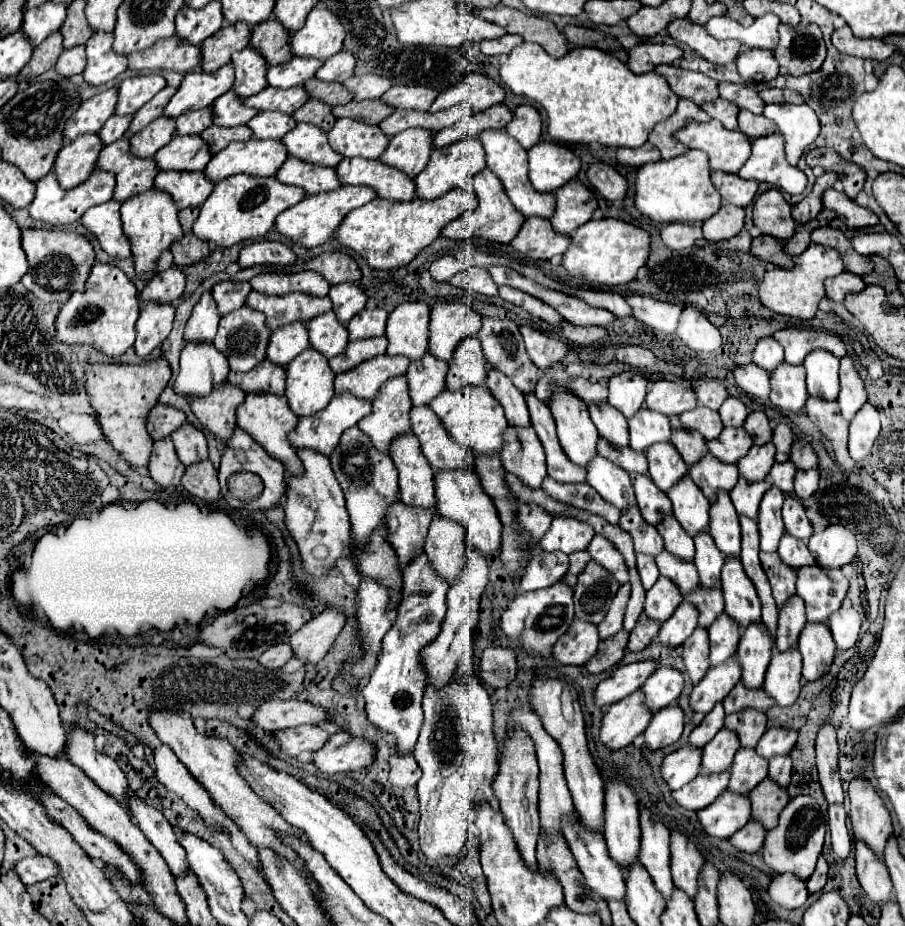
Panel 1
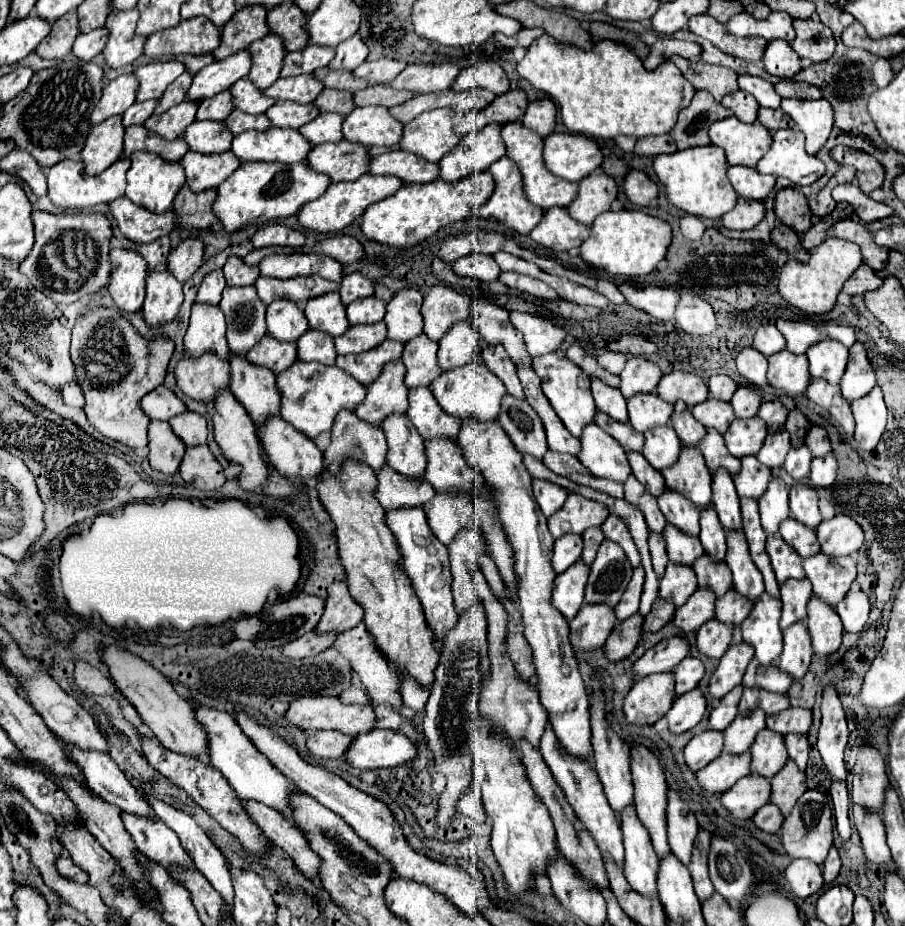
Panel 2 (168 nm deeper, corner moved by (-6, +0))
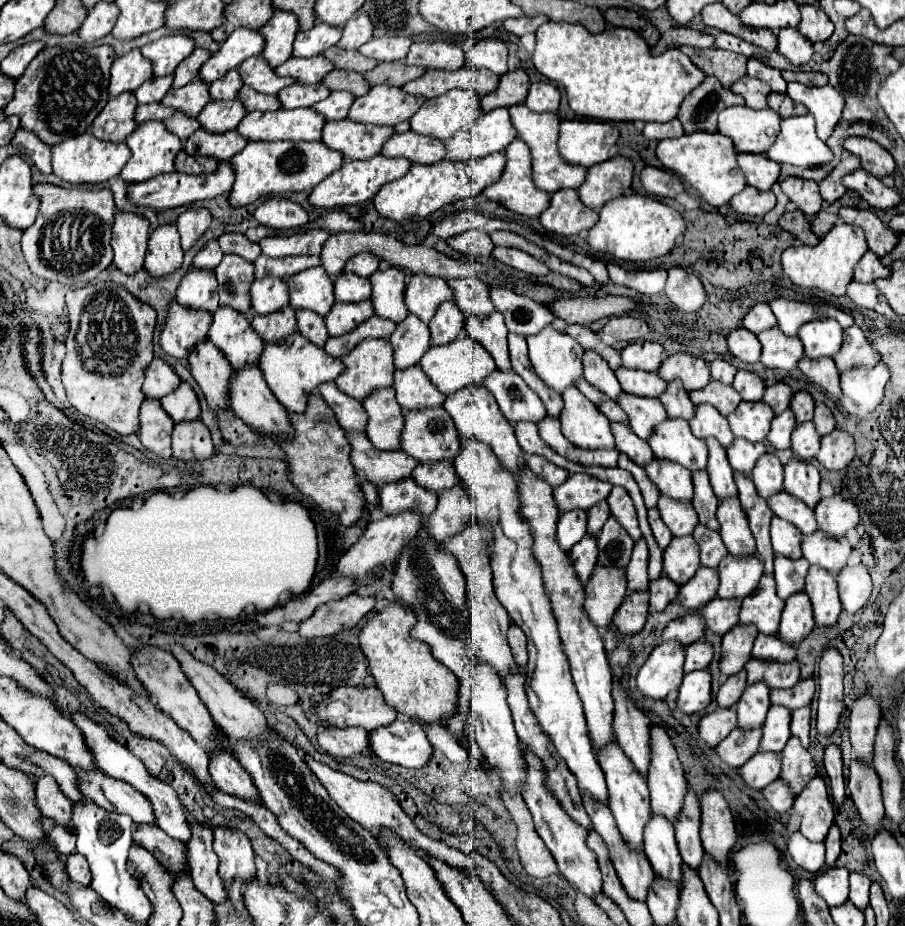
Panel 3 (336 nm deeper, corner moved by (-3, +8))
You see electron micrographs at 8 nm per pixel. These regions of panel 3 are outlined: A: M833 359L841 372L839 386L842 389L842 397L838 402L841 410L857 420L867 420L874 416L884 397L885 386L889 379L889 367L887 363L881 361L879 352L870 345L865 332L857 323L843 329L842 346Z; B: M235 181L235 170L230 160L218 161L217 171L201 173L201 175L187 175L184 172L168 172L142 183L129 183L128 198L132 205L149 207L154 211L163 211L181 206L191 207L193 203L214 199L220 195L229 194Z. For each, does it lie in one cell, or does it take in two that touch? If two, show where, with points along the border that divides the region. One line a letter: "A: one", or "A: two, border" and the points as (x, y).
A: two, border (880, 361), (877, 361), (872, 366), (848, 367), (841, 372)
B: one

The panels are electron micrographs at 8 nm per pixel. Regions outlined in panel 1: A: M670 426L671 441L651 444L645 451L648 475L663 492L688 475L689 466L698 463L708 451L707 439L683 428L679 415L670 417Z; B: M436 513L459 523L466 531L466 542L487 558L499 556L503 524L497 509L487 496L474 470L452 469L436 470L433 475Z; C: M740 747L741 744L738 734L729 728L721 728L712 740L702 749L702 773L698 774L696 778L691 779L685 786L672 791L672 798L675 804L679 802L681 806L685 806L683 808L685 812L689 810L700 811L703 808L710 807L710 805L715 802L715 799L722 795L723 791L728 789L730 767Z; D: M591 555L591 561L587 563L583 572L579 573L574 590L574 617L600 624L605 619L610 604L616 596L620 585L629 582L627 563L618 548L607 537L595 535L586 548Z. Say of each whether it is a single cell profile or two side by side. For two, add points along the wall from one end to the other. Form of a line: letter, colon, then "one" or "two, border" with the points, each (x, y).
A: two, border (671, 441), (682, 457), (682, 460), (688, 466)
B: one
C: two, border (729, 769), (715, 772), (702, 773)
D: two, border (592, 559), (601, 564), (618, 581), (619, 585)

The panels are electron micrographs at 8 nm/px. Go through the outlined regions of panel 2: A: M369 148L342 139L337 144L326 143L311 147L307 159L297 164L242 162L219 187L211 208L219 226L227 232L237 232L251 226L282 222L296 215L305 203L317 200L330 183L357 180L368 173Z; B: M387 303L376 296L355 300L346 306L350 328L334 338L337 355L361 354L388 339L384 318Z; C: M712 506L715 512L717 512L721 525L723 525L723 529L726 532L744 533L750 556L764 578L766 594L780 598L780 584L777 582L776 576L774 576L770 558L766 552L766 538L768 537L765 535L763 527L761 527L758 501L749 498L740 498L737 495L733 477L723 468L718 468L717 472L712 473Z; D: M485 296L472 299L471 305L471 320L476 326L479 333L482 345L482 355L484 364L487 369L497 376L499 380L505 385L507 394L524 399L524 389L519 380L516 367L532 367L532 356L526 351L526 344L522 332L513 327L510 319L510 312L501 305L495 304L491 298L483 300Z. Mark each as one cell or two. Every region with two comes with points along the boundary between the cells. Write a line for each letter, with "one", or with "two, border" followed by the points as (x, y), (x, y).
A: two, border (303, 161), (315, 171), (326, 175), (330, 182)
B: two, border (383, 321), (366, 323), (350, 326)
C: two, border (740, 498), (739, 507), (742, 531)
D: two, border (481, 342), (486, 342), (489, 345), (499, 344), (516, 366)

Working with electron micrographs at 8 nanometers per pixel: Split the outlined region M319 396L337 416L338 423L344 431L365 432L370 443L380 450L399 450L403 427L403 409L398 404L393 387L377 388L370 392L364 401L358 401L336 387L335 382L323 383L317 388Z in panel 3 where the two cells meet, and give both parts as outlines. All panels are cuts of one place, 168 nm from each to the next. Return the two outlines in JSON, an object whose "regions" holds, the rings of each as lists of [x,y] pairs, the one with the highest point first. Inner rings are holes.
{"regions":[[[[335,382],[323,383],[317,388],[319,396],[337,416],[344,431],[365,432],[367,414],[361,401],[355,400],[336,387]]],[[[393,387],[377,388],[361,401],[367,414],[365,436],[380,450],[399,450],[403,409]]]]}

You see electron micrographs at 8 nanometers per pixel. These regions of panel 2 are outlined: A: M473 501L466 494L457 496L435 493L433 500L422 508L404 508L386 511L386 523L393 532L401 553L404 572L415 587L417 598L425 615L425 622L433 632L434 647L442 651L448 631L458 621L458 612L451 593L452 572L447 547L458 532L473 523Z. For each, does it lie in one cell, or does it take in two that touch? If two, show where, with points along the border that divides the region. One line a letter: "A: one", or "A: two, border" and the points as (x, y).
A: two, border (423, 507), (422, 509), (430, 530), (446, 547)

